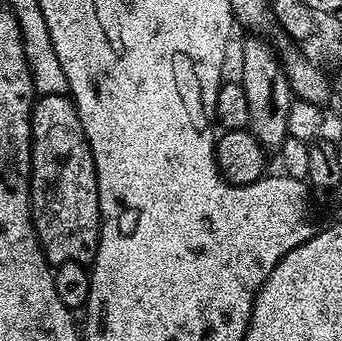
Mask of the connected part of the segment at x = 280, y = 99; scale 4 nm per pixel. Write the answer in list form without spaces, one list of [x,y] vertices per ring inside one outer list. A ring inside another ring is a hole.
[[[254,34],[242,44],[242,77],[240,83],[244,96],[248,98],[248,131],[262,143],[267,150],[281,149],[287,138],[289,108],[296,97],[290,89],[286,72],[282,68],[282,61],[276,55],[275,49],[266,44],[261,35]]]

